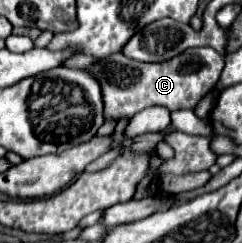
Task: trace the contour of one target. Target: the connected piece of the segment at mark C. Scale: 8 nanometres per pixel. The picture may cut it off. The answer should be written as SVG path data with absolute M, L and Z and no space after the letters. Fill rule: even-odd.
M188 48L180 56L166 62L138 62L116 52L108 58L96 60L88 72L100 82L104 100L104 118L122 120L132 118L136 112L150 106L164 106L170 112L182 108L196 108L198 100L206 96L220 80L224 68L224 58L214 52L214 48Z

